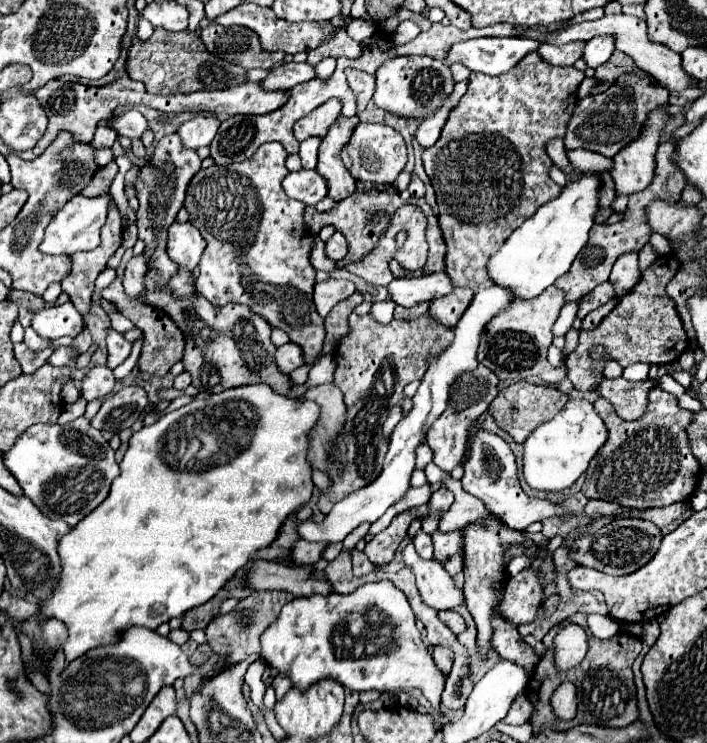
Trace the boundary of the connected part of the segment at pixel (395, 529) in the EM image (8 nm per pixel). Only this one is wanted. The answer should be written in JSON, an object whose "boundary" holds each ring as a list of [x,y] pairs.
{"boundary":[[[403,512],[403,514],[397,514],[393,518],[393,522],[389,524],[389,528],[385,528],[383,532],[375,534],[373,540],[367,542],[365,546],[365,556],[375,564],[375,566],[383,566],[387,562],[393,560],[393,554],[397,550],[397,546],[401,544],[401,540],[405,538],[407,534],[407,528],[411,524],[411,520],[415,518],[423,518],[419,514],[411,514],[411,512]]]}

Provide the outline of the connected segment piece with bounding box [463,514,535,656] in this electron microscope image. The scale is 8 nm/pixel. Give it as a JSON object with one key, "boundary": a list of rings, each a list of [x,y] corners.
{"boundary":[[[489,514],[481,520],[469,522],[463,530],[463,536],[465,536],[465,550],[463,550],[463,556],[465,556],[465,570],[463,570],[465,572],[465,588],[463,588],[463,592],[465,592],[467,608],[473,614],[473,620],[477,624],[477,644],[481,648],[481,654],[485,656],[485,652],[491,648],[491,644],[489,644],[491,610],[503,598],[503,582],[505,582],[503,552],[509,544],[525,544],[527,554],[533,556],[535,554],[535,542],[521,536],[521,532],[515,532],[509,526],[503,526],[503,522],[499,522],[499,518],[495,518],[493,514]]]}

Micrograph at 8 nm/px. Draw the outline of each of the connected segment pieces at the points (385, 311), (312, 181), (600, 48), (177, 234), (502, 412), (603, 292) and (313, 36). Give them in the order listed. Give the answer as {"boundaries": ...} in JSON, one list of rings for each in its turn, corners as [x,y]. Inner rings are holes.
{"boundaries":[[[[385,300],[385,302],[373,302],[371,304],[371,316],[373,320],[381,322],[381,324],[389,324],[393,320],[393,310],[395,310],[395,304],[391,300]]],[[[297,170],[285,176],[283,190],[299,202],[315,206],[327,196],[327,180],[317,170]]],[[[599,36],[599,38],[591,38],[591,42],[587,42],[585,52],[583,52],[583,60],[591,66],[597,68],[601,64],[605,64],[611,54],[615,50],[615,40],[607,38],[607,36]]],[[[173,222],[173,226],[169,228],[167,254],[179,268],[195,270],[203,250],[205,250],[205,240],[191,222],[185,224]]],[[[521,380],[497,394],[497,398],[489,406],[489,414],[495,416],[497,424],[505,428],[515,438],[515,442],[525,442],[527,436],[537,426],[541,426],[545,420],[551,420],[555,414],[559,414],[559,410],[563,408],[567,400],[569,400],[569,394],[561,392],[559,388],[551,388],[551,386],[545,388],[541,384],[531,384],[531,382]]],[[[609,280],[603,282],[603,284],[599,284],[599,286],[591,292],[591,298],[581,304],[581,308],[579,308],[579,312],[577,312],[577,318],[585,318],[591,310],[603,306],[603,304],[609,302],[613,296],[615,296],[615,288],[611,286]]],[[[239,4],[237,8],[229,10],[221,18],[217,18],[215,22],[221,24],[221,26],[233,26],[233,24],[237,24],[237,26],[249,28],[249,30],[253,30],[259,36],[263,50],[267,50],[267,52],[281,50],[285,54],[309,52],[309,50],[317,48],[335,30],[329,22],[287,22],[287,20],[281,20],[281,18],[277,18],[273,14],[271,8],[263,8],[259,4]]]]}

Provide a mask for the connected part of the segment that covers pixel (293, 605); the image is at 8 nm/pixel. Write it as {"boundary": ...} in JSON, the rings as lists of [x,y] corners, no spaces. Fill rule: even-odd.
{"boundary":[[[389,580],[375,584],[363,584],[351,594],[313,594],[307,598],[293,598],[281,608],[279,618],[261,634],[261,658],[281,674],[291,678],[291,686],[297,690],[309,690],[315,682],[323,678],[337,680],[343,688],[361,692],[361,690],[379,690],[397,694],[401,690],[419,688],[423,696],[440,710],[441,692],[443,692],[443,674],[437,670],[433,658],[427,652],[427,646],[421,642],[421,634],[415,626],[415,614],[409,606],[407,596],[393,586]]]}

